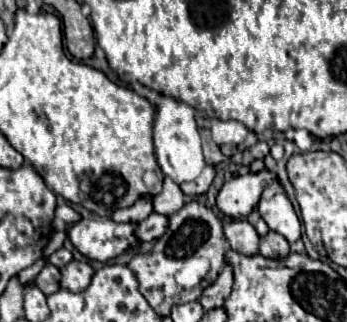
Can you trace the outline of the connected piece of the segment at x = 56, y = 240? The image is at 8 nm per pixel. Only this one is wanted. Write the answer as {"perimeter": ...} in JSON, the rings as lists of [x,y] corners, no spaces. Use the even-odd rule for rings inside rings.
{"perimeter":[[[55,232],[48,242],[47,246],[45,247],[45,254],[43,254],[43,256],[45,256],[45,259],[48,259],[48,257],[51,255],[51,252],[55,252],[60,247],[62,247],[66,238],[66,232]]]}

